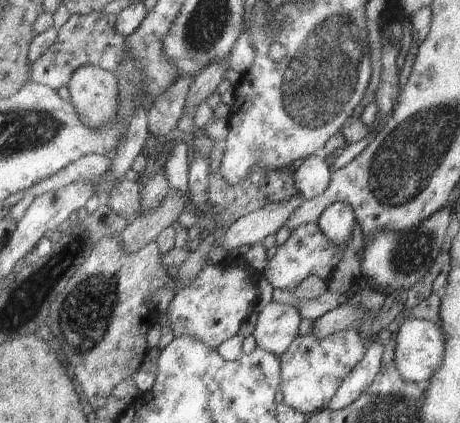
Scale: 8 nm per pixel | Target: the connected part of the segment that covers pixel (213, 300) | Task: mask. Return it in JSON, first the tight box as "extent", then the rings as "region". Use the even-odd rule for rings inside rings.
{"extent":[169,259,260,350],"region":[[[228,259],[218,264],[204,265],[196,278],[188,284],[176,284],[176,297],[169,308],[171,331],[174,338],[196,337],[218,350],[222,343],[238,336],[242,323],[256,312],[256,295],[260,272],[256,272],[243,259]]]}

